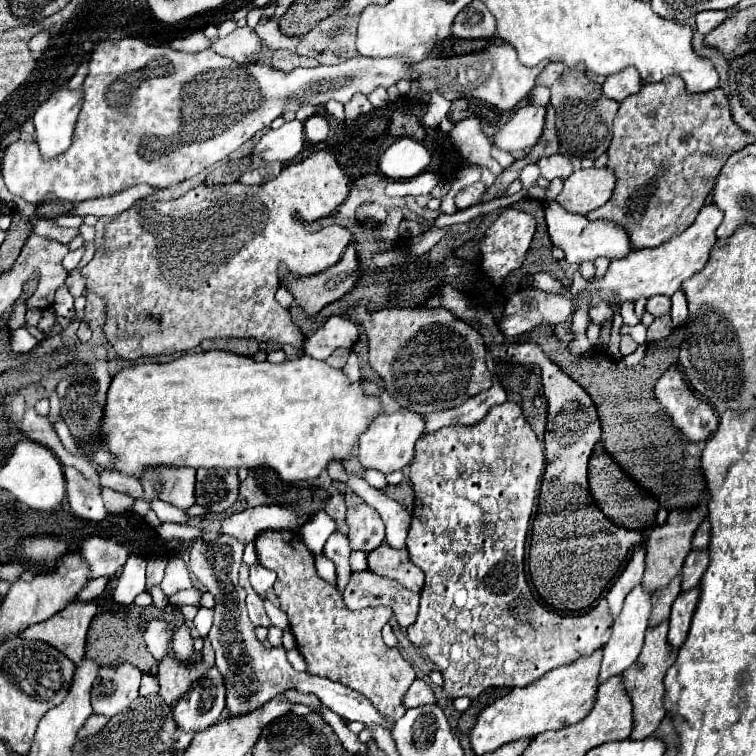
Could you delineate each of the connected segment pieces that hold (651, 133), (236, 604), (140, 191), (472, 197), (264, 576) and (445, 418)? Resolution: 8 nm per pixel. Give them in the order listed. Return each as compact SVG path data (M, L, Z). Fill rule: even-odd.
M677 76L643 86L637 94L619 104L619 112L613 120L613 140L607 150L607 168L615 174L613 196L605 206L589 212L587 218L619 224L627 232L633 250L659 246L669 240L669 236L681 234L695 220L709 196L713 178L717 178L717 170L721 170L729 154L741 150L745 144L747 136L731 120L729 102L721 88L709 94L685 94L683 82Z
M223 534L211 542L191 540L185 552L189 554L189 570L215 596L215 622L207 638L211 640L217 656L215 666L225 682L227 716L245 716L259 710L265 702L285 694L287 690L297 690L301 694L315 694L327 708L331 708L345 720L359 720L363 724L377 722L385 728L393 726L393 722L387 722L385 718L381 718L381 714L377 714L373 704L363 694L357 694L343 684L331 682L329 678L293 670L283 648L265 648L255 638L255 626L251 624L245 608L245 590L237 584L243 546L233 536Z
M135 186L133 190L125 190L121 194L113 194L109 198L97 198L93 202L77 202L67 216L87 216L87 214L95 214L95 216L117 216L123 210L127 210L127 206L133 206L135 200L139 198L147 198L151 194L155 194L157 190L149 190L147 186Z
M475 184L475 186L467 186L467 188L463 188L463 190L455 196L455 204L457 204L457 208L459 208L459 210L465 210L465 208L477 204L477 202L481 200L483 192L485 192L485 186L483 186L483 184Z
M255 564L255 566L249 570L249 574L251 574L251 576L249 576L249 578L251 578L251 586L253 586L253 590L261 596L265 608L273 606L273 604L267 600L267 590L273 588L273 584L275 584L275 572L271 572L271 570Z
M495 378L493 390L489 390L489 392L481 394L481 396L477 394L477 398L471 398L471 402L465 402L463 406L453 408L453 410L443 410L443 412L433 412L425 415L426 424L422 436L439 430L441 426L451 426L451 424L473 426L473 424L481 422L493 406L503 404L505 400L507 400L505 390Z

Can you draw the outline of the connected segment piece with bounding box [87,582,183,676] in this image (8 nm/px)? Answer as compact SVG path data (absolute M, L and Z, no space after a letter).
M113 582L107 586L107 594L105 596L99 596L95 602L99 606L99 614L97 614L97 620L93 620L91 628L89 628L89 634L87 634L87 658L93 660L97 666L121 666L125 662L133 664L135 668L139 668L143 674L151 674L151 676L157 676L157 662L155 658L151 658L143 638L141 638L141 628L145 628L151 620L177 620L177 624L183 622L183 614L179 612L179 608L175 606L167 606L165 610L159 610L155 606L149 606L147 612L139 606L111 606L111 598L109 598L109 592L113 588Z

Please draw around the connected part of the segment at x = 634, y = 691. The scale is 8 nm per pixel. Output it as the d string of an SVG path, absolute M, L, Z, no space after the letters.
M663 622L661 626L649 628L645 634L645 644L643 650L637 658L637 662L633 666L629 666L629 670L625 670L621 674L621 682L625 682L625 692L631 698L633 704L633 732L629 736L629 740L643 740L647 736L653 734L653 730L659 726L659 722L665 716L665 708L663 708L663 694L665 694L665 686L663 686L663 676L667 672L669 666L673 666L673 662L677 660L677 650L673 650L667 644L667 622Z

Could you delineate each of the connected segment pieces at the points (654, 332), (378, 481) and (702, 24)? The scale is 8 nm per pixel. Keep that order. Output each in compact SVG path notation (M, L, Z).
M663 315L654 320L653 324L647 328L647 342L655 342L655 340L661 340L665 338L667 334L671 334L671 330L674 330L675 326L672 323L670 315Z
M365 470L363 476L365 476L365 480L367 480L371 486L375 486L375 488L385 488L385 486L389 484L387 478L385 478L385 474L381 474L381 472L377 472L377 470Z
M701 12L701 14L697 14L695 16L695 20L697 20L697 30L701 32L701 34L709 34L713 28L717 28L723 20L727 18L727 12Z

